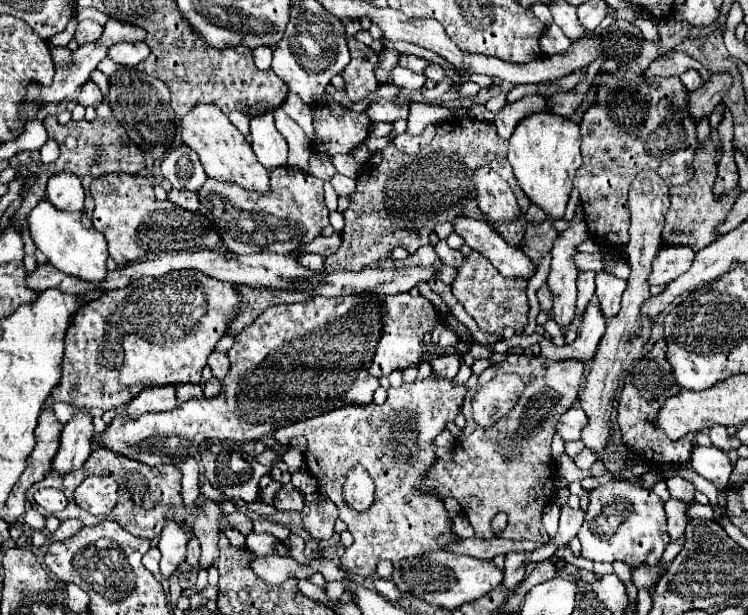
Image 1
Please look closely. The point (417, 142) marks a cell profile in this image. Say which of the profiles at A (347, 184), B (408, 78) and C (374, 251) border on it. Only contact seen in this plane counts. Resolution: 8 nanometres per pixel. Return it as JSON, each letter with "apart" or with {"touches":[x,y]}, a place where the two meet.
{"A":"apart","B":"apart","C":{"touches":[418,151]}}

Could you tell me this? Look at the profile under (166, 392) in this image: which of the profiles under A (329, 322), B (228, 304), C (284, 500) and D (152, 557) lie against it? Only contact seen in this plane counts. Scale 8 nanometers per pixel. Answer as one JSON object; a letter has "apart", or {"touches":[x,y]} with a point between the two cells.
{"A":{"touches":[149,411]},"B":{"touches":[148,387]},"C":"apart","D":"apart"}

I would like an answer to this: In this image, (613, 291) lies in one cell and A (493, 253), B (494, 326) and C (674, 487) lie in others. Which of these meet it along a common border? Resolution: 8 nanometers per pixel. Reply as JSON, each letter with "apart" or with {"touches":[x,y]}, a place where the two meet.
{"A":"apart","B":"apart","C":"apart"}

